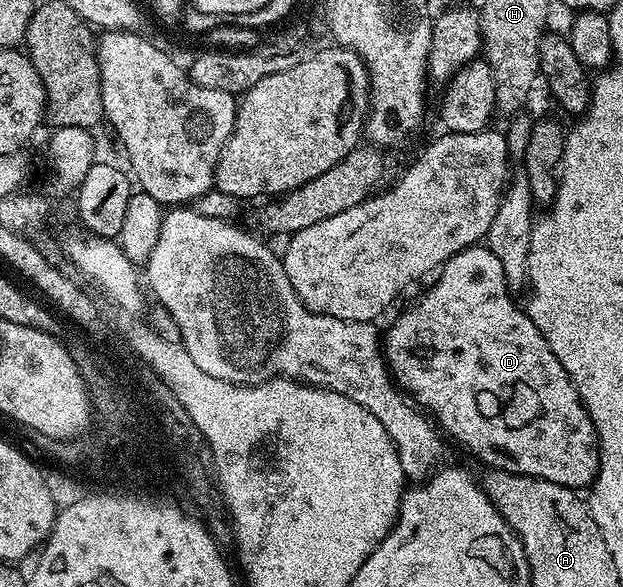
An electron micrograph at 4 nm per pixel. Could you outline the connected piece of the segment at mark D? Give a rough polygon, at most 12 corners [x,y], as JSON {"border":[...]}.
{"border":[[486,245],[381,338],[481,461],[578,491],[589,412]]}

